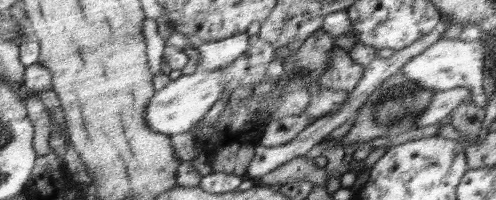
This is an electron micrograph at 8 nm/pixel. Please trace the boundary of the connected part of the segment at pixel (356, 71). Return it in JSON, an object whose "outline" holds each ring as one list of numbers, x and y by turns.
{"outline":[[335,47,329,58,328,68,318,83,321,88,348,91,350,95,359,83,364,69,365,66,355,63,343,48]]}

